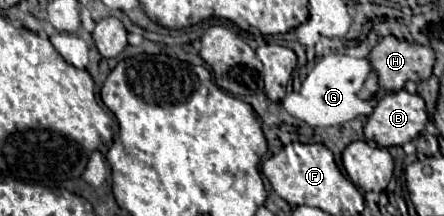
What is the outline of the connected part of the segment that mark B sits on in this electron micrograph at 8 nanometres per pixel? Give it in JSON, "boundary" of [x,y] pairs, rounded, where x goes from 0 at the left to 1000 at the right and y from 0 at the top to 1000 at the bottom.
{"boundary":[[[912,412],[894,421],[894,431],[872,431],[854,477],[849,505],[831,532],[827,569],[822,569],[822,634],[858,681],[881,681],[881,671],[908,671],[917,653],[926,653],[930,634],[939,634],[957,579],[962,579],[962,495],[953,449],[944,449],[939,431],[926,440]]]}

